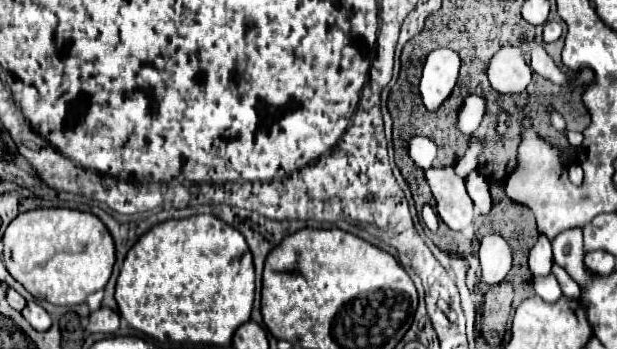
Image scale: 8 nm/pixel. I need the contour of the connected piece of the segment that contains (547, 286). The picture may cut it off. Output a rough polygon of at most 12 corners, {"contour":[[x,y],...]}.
{"contour":[[553,273],[535,277],[535,293],[547,303],[561,297]]}

